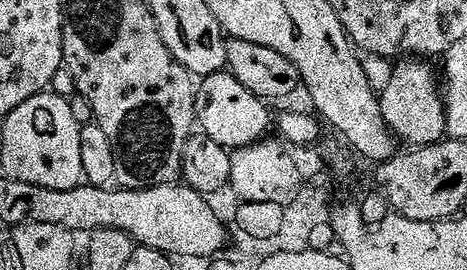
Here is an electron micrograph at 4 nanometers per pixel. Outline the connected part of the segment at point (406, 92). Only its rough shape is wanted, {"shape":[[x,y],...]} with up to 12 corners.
{"shape":[[402,59],[378,107],[399,142],[436,145],[446,133],[440,81]]}

